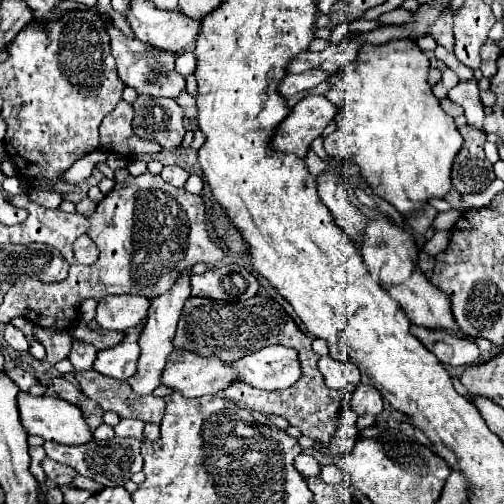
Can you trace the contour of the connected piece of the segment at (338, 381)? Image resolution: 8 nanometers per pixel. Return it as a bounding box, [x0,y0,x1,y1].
[318,355,360,389]

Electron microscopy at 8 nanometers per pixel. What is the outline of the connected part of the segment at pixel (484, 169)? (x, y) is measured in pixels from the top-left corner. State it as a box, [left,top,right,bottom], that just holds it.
[452,125,496,193]

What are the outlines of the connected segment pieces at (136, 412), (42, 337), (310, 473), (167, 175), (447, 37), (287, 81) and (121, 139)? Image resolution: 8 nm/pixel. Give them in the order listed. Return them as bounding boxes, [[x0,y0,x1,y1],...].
[[72,371,164,423],[34,327,72,365],[294,455,320,477],[160,167,188,187],[428,3,454,51],[278,69,326,97],[100,99,162,159]]

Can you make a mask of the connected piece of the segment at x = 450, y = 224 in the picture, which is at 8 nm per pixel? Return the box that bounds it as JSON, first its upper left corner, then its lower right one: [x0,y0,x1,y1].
[432,209,461,228]

